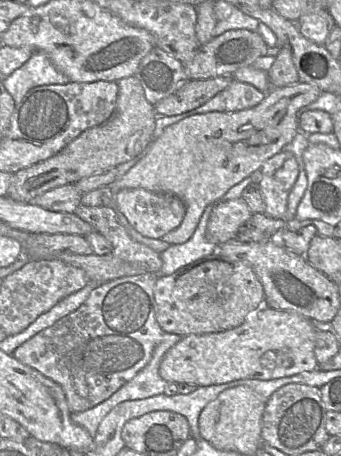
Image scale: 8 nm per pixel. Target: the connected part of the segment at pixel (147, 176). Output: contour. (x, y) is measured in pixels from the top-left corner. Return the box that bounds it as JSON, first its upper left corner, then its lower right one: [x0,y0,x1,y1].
[109,81,321,245]

